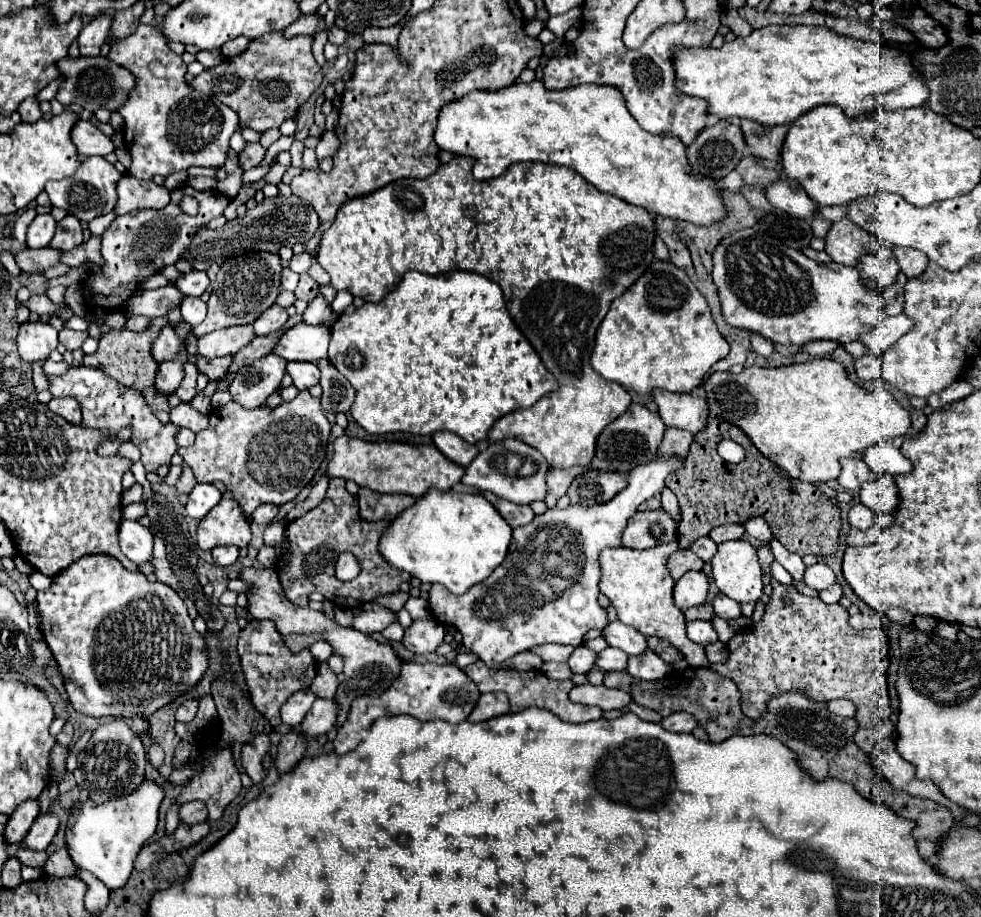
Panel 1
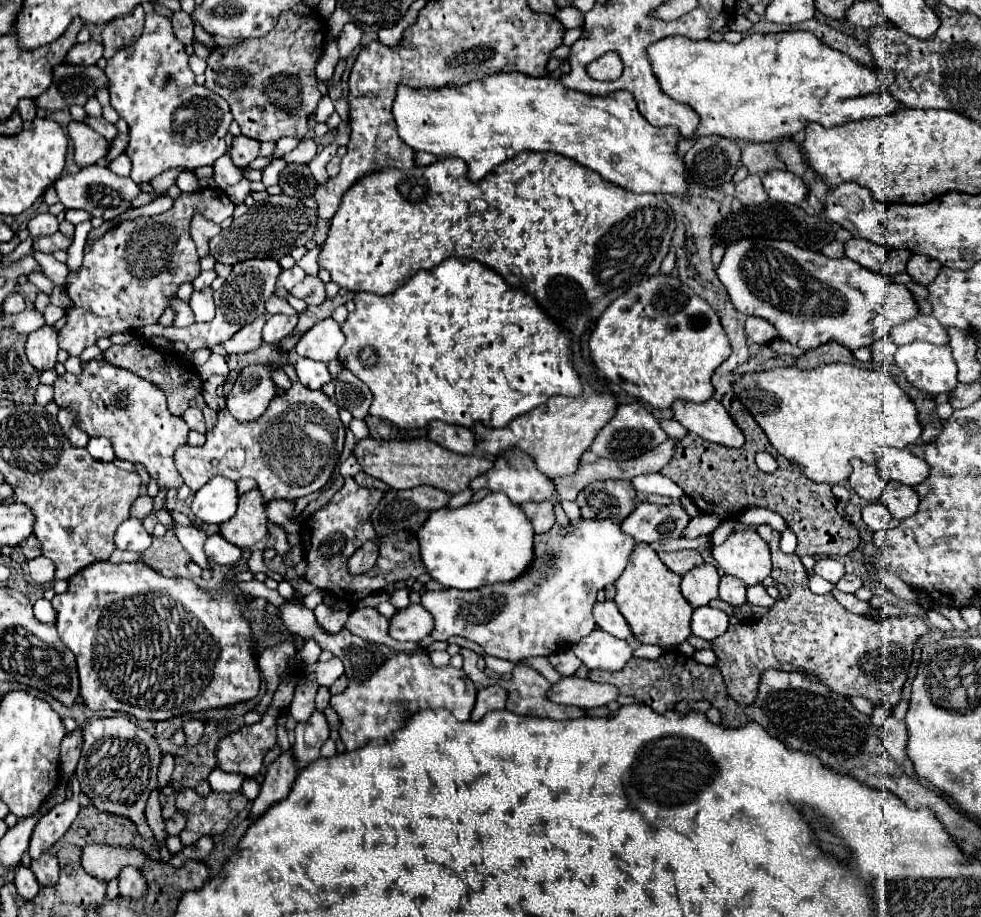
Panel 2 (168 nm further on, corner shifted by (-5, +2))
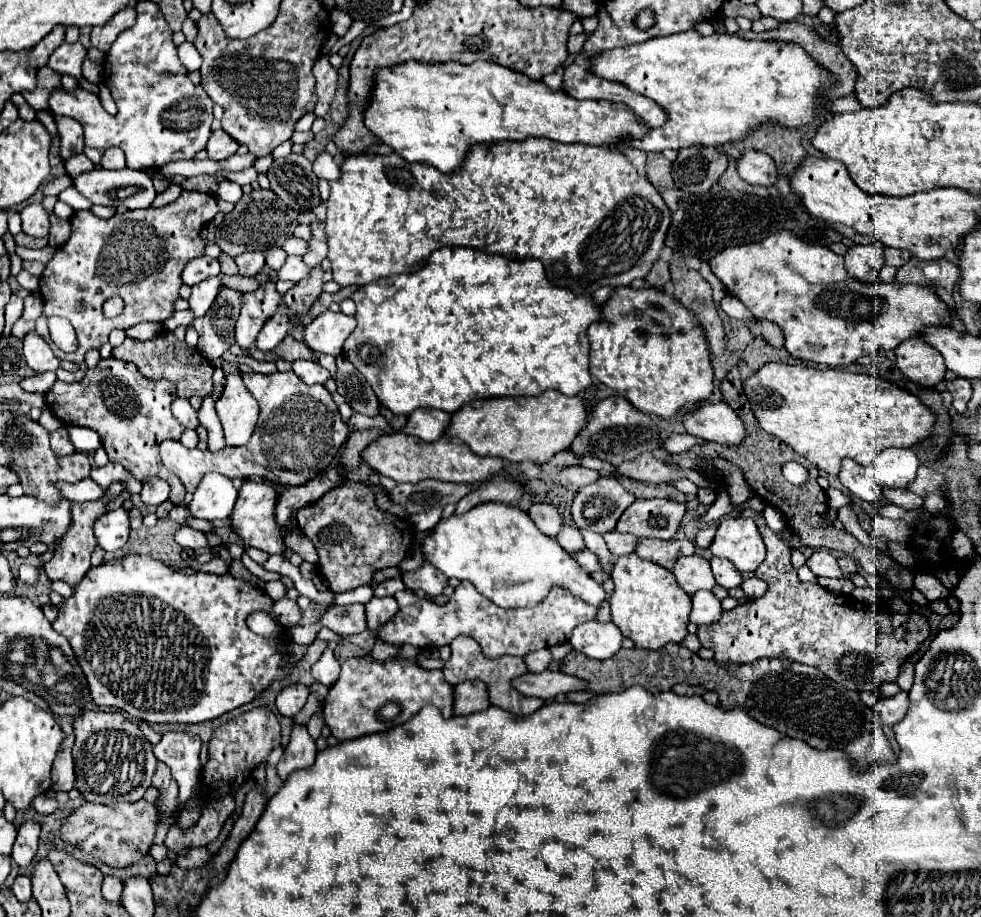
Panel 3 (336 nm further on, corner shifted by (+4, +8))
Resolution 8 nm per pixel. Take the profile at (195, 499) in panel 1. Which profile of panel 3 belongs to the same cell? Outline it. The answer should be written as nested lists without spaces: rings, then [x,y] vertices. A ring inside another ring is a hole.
[[[208,473],[200,481],[188,509],[192,517],[200,517],[206,521],[228,519],[232,515],[236,497],[238,491],[234,489],[230,479],[222,477],[220,473]]]

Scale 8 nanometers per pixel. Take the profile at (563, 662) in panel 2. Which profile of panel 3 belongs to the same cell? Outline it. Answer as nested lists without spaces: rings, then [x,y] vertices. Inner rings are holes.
[[[542,649],[542,651],[534,651],[534,653],[528,653],[524,657],[524,663],[528,667],[528,671],[532,673],[538,673],[538,671],[544,671],[548,669],[548,663],[552,661],[552,655],[548,649]]]

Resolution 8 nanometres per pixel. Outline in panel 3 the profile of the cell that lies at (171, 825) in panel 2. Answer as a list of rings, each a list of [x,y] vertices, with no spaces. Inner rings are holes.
[[[144,799],[134,803],[116,801],[110,805],[84,801],[62,821],[60,837],[64,843],[78,847],[80,851],[96,857],[98,861],[110,867],[124,869],[138,863],[148,853],[156,833],[156,823],[158,823],[156,807]]]

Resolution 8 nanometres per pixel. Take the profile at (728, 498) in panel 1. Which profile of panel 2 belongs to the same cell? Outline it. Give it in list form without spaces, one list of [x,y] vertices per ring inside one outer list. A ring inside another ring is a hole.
[[[727,393],[723,397],[723,407],[727,409],[729,415],[733,415],[737,427],[745,435],[745,443],[741,449],[733,449],[727,445],[711,443],[701,439],[695,433],[687,433],[679,443],[677,451],[663,467],[661,475],[673,479],[687,497],[699,507],[701,513],[707,515],[717,515],[723,519],[737,517],[743,513],[743,509],[749,507],[767,507],[775,513],[779,513],[785,521],[787,527],[797,535],[797,555],[847,555],[859,545],[859,531],[857,527],[841,517],[837,513],[837,499],[831,493],[831,485],[823,483],[811,483],[799,467],[795,467],[791,461],[781,457],[771,443],[767,441],[765,433],[757,427],[757,423],[751,419],[751,415],[743,409],[739,401],[735,401],[733,393]],[[757,451],[767,451],[775,457],[779,463],[779,469],[775,473],[763,473],[755,465],[755,453]]]

